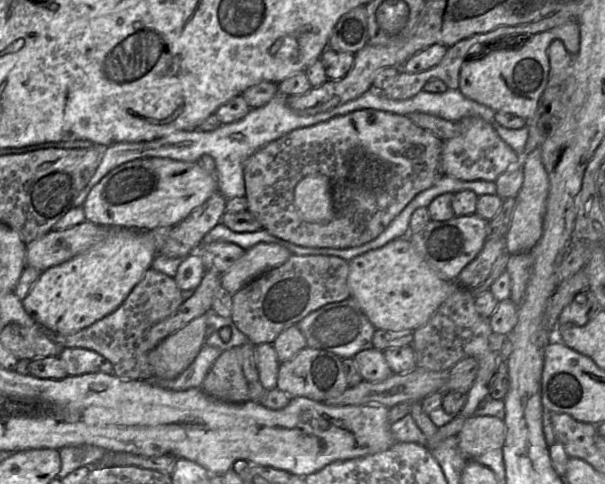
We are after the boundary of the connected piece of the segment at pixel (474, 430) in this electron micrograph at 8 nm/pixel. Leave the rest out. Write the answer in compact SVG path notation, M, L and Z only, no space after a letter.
M471 416L457 434L458 447L467 460L502 448L505 442L505 423L493 416Z

